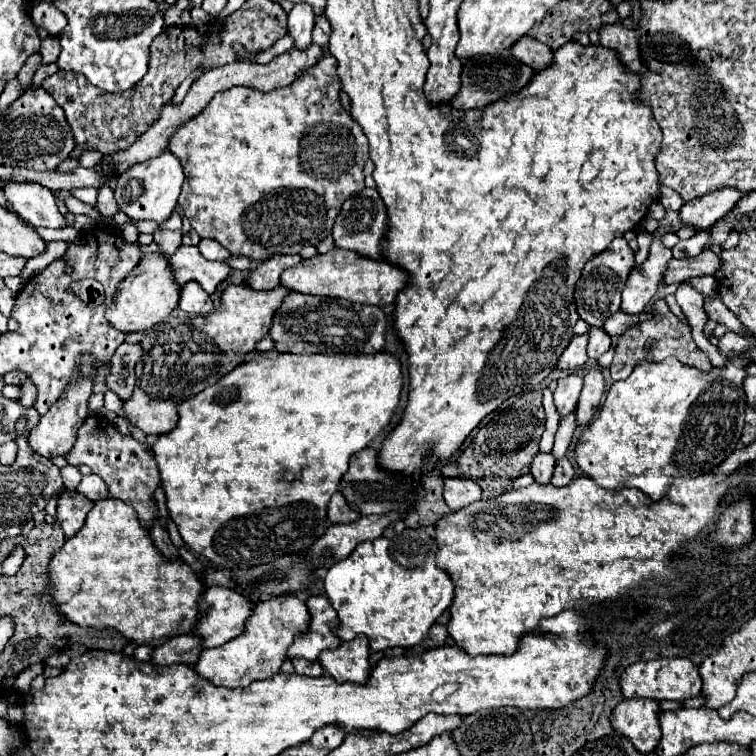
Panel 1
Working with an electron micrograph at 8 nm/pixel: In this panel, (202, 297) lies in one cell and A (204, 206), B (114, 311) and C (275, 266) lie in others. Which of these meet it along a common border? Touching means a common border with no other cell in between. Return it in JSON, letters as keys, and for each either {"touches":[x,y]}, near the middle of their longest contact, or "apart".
{"A":"apart","B":{"touches":[179,297]},"C":"apart"}

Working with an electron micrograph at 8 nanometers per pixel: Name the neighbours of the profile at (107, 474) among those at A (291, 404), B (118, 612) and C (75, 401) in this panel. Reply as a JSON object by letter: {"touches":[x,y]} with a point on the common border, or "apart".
{"A":{"touches":[156,464]},"B":{"touches":[133,509]},"C":{"touches":[76,437]}}

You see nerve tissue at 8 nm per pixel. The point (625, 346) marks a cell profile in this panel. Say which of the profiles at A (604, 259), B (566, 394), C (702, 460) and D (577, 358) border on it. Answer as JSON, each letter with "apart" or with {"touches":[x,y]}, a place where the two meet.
{"A":"apart","B":"apart","C":{"touches":[662,361]},"D":"apart"}

